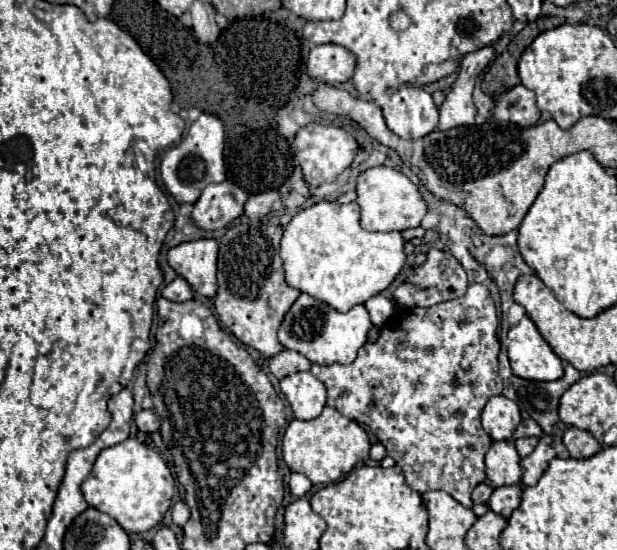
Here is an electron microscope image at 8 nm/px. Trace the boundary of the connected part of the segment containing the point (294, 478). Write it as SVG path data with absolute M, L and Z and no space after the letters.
M294 472L292 476L290 476L290 492L294 494L294 496L298 496L298 498L302 498L302 496L306 496L306 492L312 488L312 482L304 476L304 474L298 474L298 472Z

